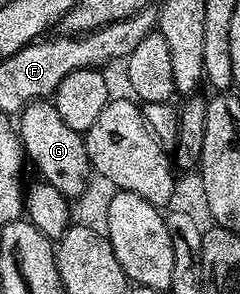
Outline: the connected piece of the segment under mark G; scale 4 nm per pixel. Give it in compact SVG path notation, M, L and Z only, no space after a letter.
M38 99L22 110L16 122L25 157L36 166L39 177L66 198L75 200L82 195L92 176L85 137L72 129L60 117L53 101Z

